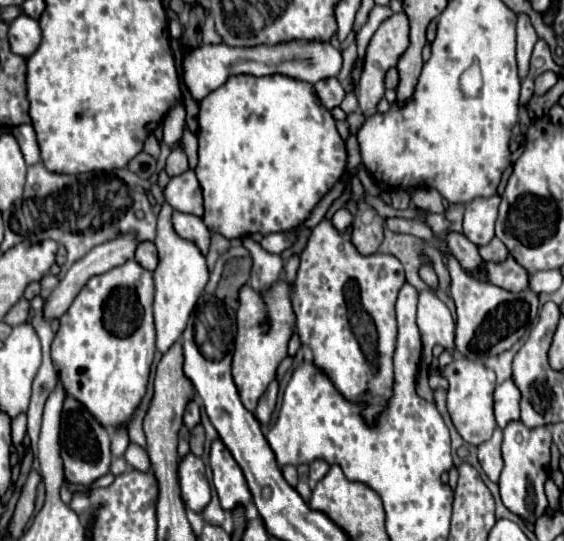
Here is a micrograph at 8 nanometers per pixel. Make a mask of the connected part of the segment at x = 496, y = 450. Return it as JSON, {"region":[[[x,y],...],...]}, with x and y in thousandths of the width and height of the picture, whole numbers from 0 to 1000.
{"region":[[[878,791],[874,810],[856,817],[849,824],[849,854],[856,872],[871,891],[885,887],[885,876],[892,869],[892,847],[888,847],[888,791]]]}

